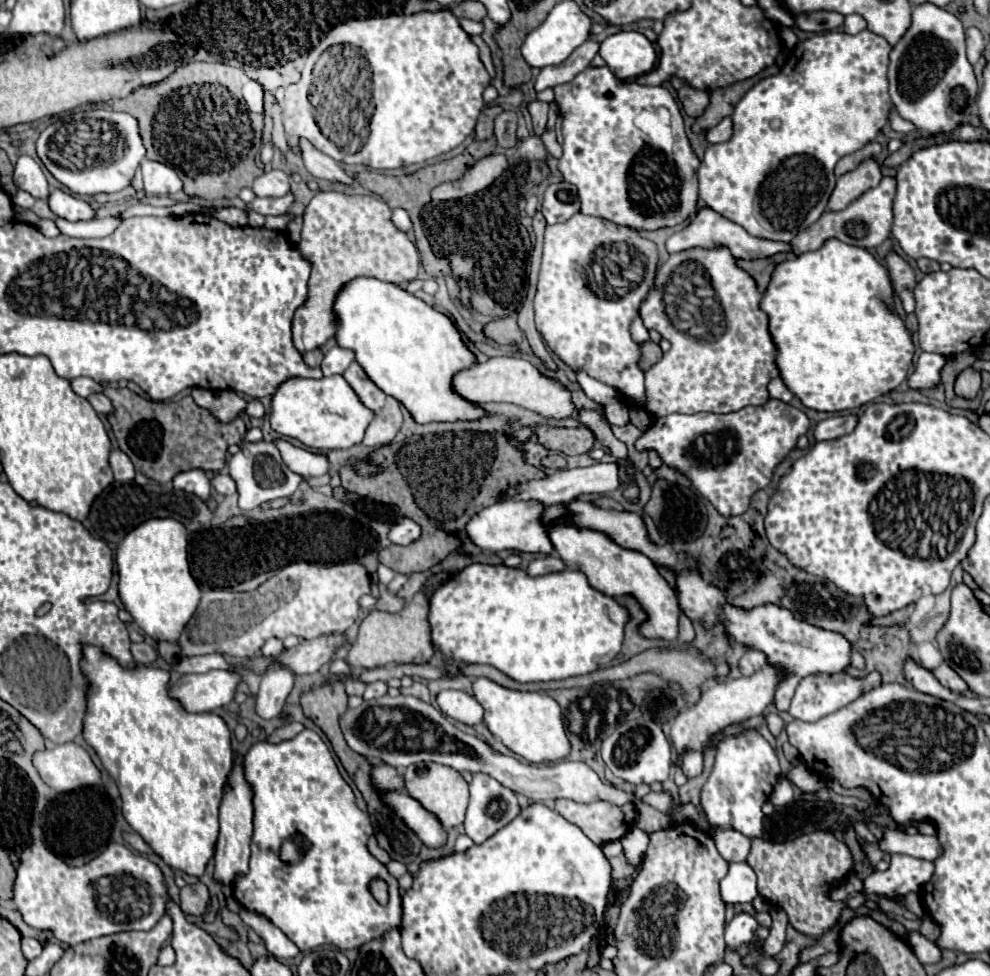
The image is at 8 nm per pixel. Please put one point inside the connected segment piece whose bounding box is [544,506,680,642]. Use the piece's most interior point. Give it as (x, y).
(614, 572)

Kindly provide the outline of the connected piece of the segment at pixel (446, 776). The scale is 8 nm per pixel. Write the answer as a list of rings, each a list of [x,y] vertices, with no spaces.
[[[418,762],[404,770],[404,784],[408,794],[420,800],[420,804],[428,808],[428,812],[434,814],[446,830],[464,822],[464,812],[468,806],[468,782],[454,768],[436,762]]]

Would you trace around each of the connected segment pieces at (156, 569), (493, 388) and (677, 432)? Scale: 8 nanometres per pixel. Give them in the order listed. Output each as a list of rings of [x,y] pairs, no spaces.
[[[150,518],[130,530],[118,544],[116,550],[116,566],[120,576],[120,600],[124,608],[132,614],[134,622],[154,640],[168,640],[174,642],[180,636],[180,630],[184,630],[186,622],[194,614],[198,600],[200,600],[200,588],[194,582],[190,568],[188,568],[188,530],[182,522],[176,522],[172,518]]]
[[[510,356],[490,358],[484,364],[470,366],[468,370],[456,374],[454,386],[470,402],[476,404],[512,402],[540,414],[546,420],[564,420],[564,418],[572,418],[578,412],[570,390],[558,380],[558,376],[540,372],[532,362],[524,358],[510,358]]]
[[[768,400],[764,406],[746,406],[744,410],[738,410],[736,414],[700,412],[700,414],[690,414],[690,416],[670,414],[670,416],[658,418],[638,438],[636,448],[658,450],[662,460],[668,466],[686,474],[692,480],[692,484],[700,490],[700,494],[704,494],[704,498],[708,498],[722,516],[730,516],[730,514],[742,514],[748,510],[750,496],[770,482],[774,468],[796,446],[798,438],[808,432],[808,426],[810,426],[810,420],[798,408],[792,408],[790,404],[780,402],[780,400]]]

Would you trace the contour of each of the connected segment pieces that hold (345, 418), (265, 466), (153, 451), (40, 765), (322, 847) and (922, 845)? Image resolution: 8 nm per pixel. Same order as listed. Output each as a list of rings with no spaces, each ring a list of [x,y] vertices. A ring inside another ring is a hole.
[[[324,376],[320,380],[288,378],[278,386],[270,406],[272,430],[314,450],[350,448],[362,442],[370,420],[372,412],[356,398],[356,392],[342,376]]]
[[[260,440],[260,442],[244,442],[240,452],[236,452],[228,464],[230,476],[234,478],[236,486],[238,486],[238,506],[242,510],[252,510],[262,506],[264,502],[270,502],[274,498],[284,498],[284,496],[292,496],[298,488],[298,484],[302,482],[302,476],[298,476],[296,472],[292,472],[286,462],[280,456],[280,450],[276,448],[276,444]]]
[[[106,388],[104,394],[112,400],[114,412],[108,414],[108,422],[138,472],[160,484],[170,482],[180,470],[202,468],[206,472],[222,470],[226,464],[226,448],[230,444],[242,444],[246,436],[246,424],[240,416],[232,422],[220,422],[210,410],[200,408],[190,396],[180,402],[152,402],[134,394],[128,388]]]
[[[74,742],[60,744],[54,750],[36,752],[34,766],[42,780],[60,792],[100,784],[100,770],[90,760],[90,754]]]
[[[302,730],[292,740],[280,744],[254,742],[244,754],[244,774],[254,792],[254,836],[250,846],[250,870],[246,876],[234,882],[234,898],[244,908],[270,918],[272,924],[276,924],[298,946],[302,954],[308,954],[322,944],[332,944],[340,950],[358,948],[364,942],[384,934],[384,930],[400,926],[402,908],[398,882],[388,874],[384,864],[370,856],[366,848],[366,842],[372,836],[368,814],[358,810],[352,788],[340,776],[328,746],[314,730]],[[294,834],[304,838],[306,850],[298,862],[284,862],[280,858],[282,842]],[[374,878],[380,878],[388,884],[388,906],[380,906],[372,896],[370,882]]]
[[[884,830],[882,838],[878,838],[878,848],[886,854],[908,854],[914,858],[934,860],[940,854],[938,840],[934,836],[922,834],[906,834],[902,830]]]

